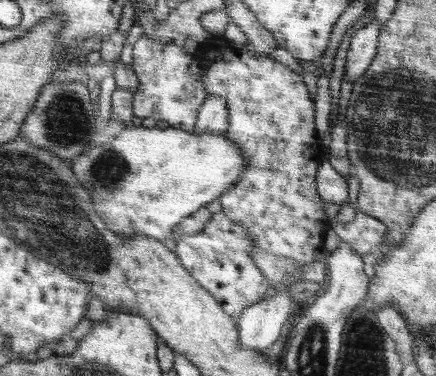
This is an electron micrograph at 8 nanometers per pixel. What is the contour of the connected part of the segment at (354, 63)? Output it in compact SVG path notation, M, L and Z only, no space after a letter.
M376 17L351 33L347 51L344 79L354 82L367 72L378 55L378 41L382 26Z

